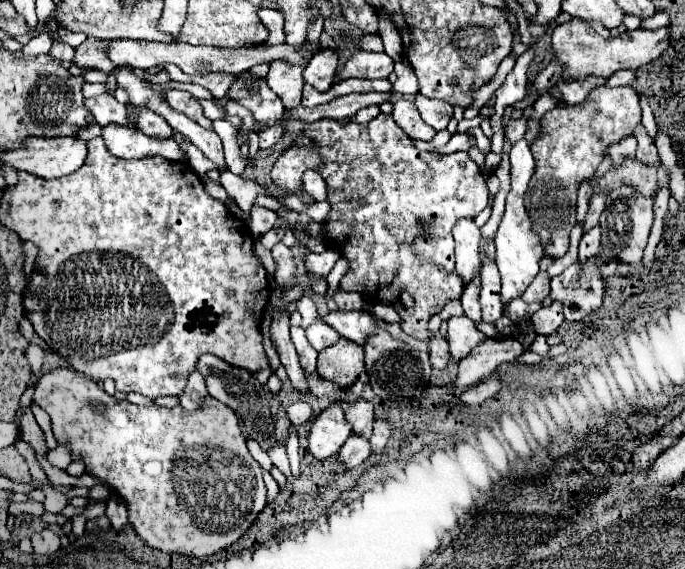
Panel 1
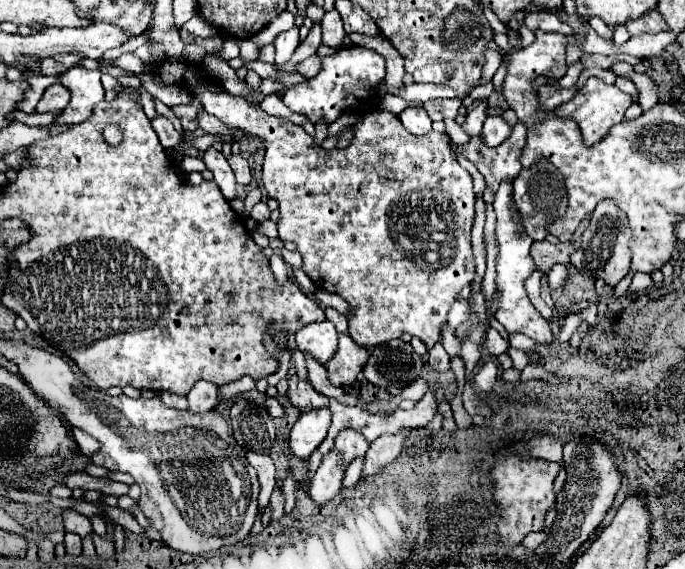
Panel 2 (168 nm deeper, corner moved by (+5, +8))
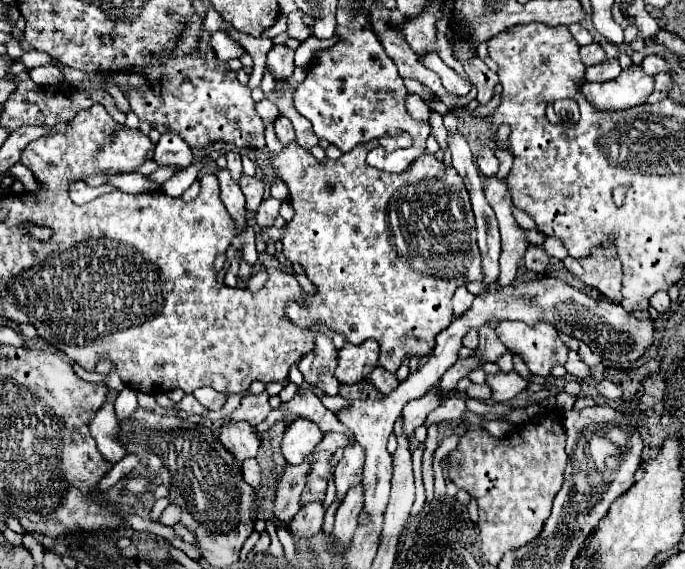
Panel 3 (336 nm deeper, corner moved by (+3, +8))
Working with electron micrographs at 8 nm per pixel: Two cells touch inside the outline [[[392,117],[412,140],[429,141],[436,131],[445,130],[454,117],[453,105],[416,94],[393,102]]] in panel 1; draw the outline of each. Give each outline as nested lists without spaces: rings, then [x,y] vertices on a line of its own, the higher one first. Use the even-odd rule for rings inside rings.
[[[418,93],[413,96],[413,99],[423,121],[432,126],[436,131],[445,130],[449,120],[454,117],[454,107],[452,104],[423,97],[422,94]]]
[[[405,96],[393,102],[392,117],[412,140],[429,141],[436,135],[436,130],[429,126],[419,114],[413,97]]]

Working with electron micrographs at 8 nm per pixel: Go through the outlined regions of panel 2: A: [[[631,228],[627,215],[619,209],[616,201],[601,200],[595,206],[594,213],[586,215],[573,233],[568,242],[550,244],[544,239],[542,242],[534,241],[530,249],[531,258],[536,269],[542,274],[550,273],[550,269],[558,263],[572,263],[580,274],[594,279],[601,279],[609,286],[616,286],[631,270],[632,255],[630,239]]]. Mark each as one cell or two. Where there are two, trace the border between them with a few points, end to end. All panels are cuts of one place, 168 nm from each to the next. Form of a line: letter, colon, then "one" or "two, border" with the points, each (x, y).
A: two, border (591, 215), (589, 223), (581, 235), (578, 247), (569, 256), (570, 262)

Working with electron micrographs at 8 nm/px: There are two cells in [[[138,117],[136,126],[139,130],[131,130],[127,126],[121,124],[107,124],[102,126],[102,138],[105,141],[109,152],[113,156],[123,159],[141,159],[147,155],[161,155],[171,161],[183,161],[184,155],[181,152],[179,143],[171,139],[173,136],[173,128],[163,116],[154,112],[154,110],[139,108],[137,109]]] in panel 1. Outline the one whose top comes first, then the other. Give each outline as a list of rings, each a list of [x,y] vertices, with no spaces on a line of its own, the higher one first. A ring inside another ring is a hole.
[[[139,108],[136,126],[145,137],[153,138],[155,141],[167,141],[173,136],[173,128],[163,116],[154,110]]]
[[[116,123],[102,127],[102,138],[113,156],[141,159],[147,155],[161,155],[171,161],[183,161],[180,145],[173,139],[155,141],[145,137],[139,130],[131,130]]]

